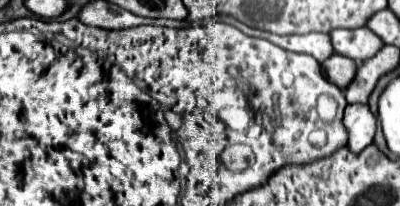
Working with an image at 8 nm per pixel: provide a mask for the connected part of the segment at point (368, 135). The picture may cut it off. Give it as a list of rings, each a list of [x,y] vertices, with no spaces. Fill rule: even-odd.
[[[348,105],[344,111],[344,125],[350,131],[348,147],[354,153],[360,153],[372,143],[376,133],[376,117],[370,113],[368,105]]]

